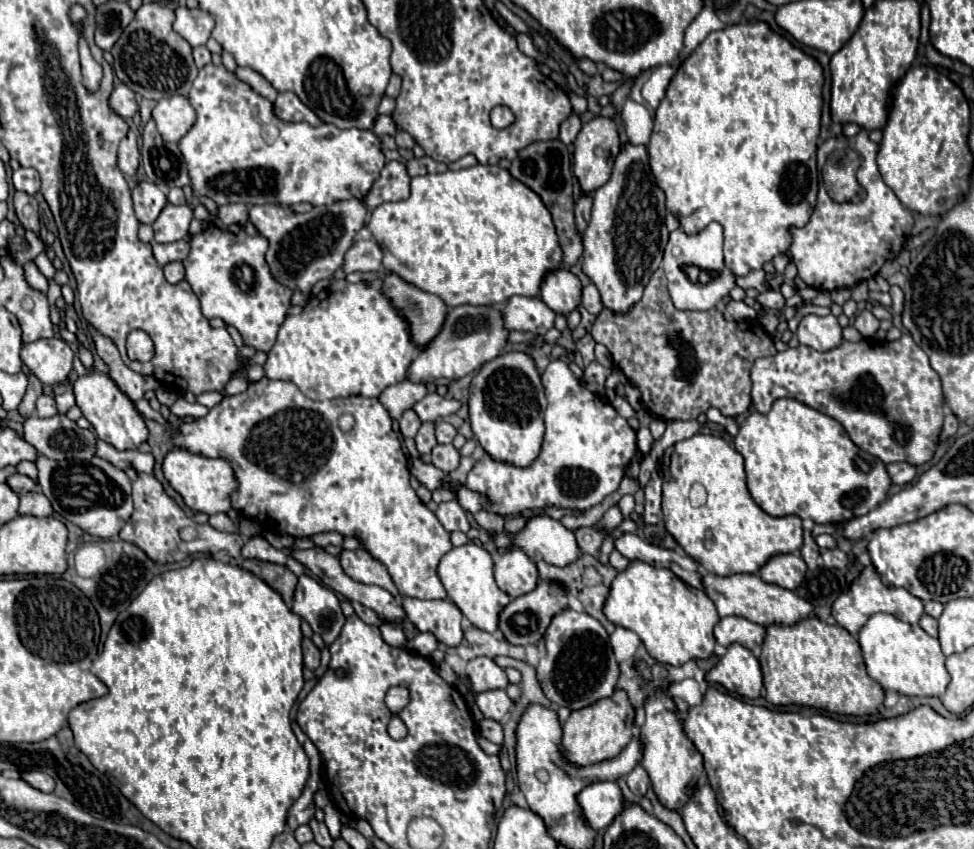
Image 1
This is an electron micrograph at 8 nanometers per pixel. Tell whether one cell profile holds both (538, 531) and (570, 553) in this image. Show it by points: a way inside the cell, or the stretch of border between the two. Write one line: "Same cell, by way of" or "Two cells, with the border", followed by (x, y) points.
Same cell, by way of (554, 544)

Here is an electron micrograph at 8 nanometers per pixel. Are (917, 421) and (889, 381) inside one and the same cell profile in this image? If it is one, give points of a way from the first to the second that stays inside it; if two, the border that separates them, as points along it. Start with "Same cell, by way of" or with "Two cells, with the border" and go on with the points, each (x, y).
Same cell, by way of (907, 422)

